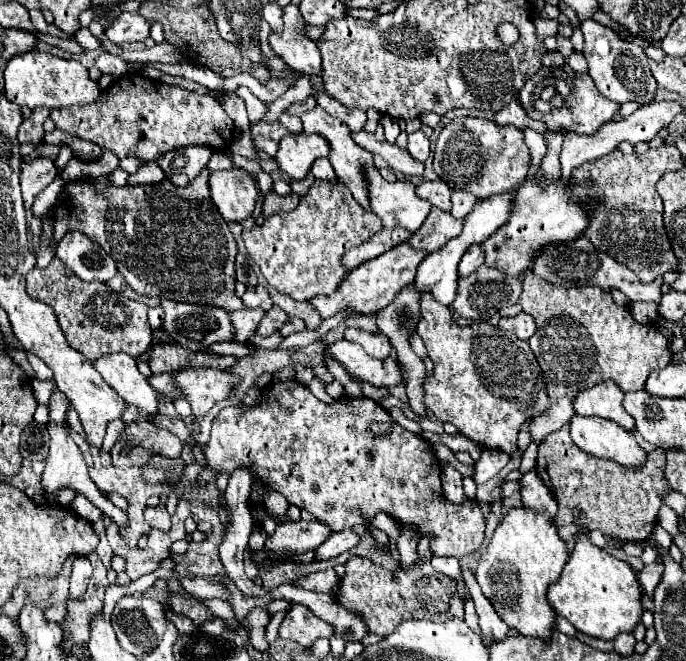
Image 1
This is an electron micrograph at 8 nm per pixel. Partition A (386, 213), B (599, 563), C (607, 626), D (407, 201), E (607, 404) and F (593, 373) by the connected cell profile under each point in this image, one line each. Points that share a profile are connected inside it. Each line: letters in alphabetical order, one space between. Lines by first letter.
A D
B C
E
F

